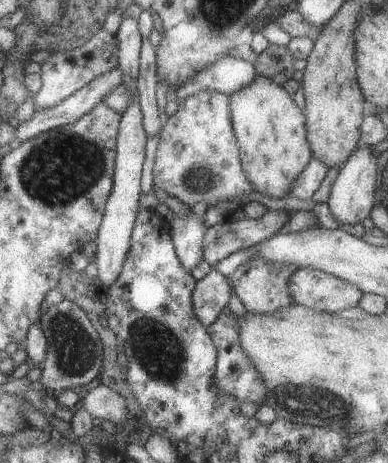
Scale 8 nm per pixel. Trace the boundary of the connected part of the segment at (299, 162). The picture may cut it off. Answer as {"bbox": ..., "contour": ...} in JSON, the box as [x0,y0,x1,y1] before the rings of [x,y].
{"bbox":[230,75,314,198],"contour":[[[256,75],[251,86],[234,92],[230,97],[232,103],[232,125],[240,143],[240,161],[247,173],[249,184],[255,192],[267,197],[285,198],[292,191],[294,182],[314,159],[307,138],[306,116],[296,105],[284,87],[277,86],[271,79]]]}

